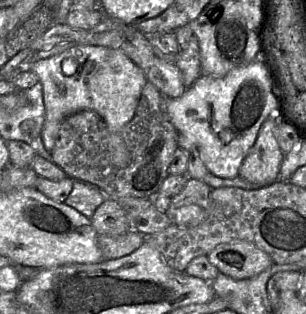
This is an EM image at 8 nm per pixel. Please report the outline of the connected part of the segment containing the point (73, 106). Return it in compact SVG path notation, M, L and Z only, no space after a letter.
M73 45L62 53L33 62L29 68L39 78L43 87L46 110L42 138L47 151L52 151L58 138L61 123L69 115L81 111L97 112L107 124L114 128L124 128L134 117L142 89L148 80L143 70L121 50L93 45Z

